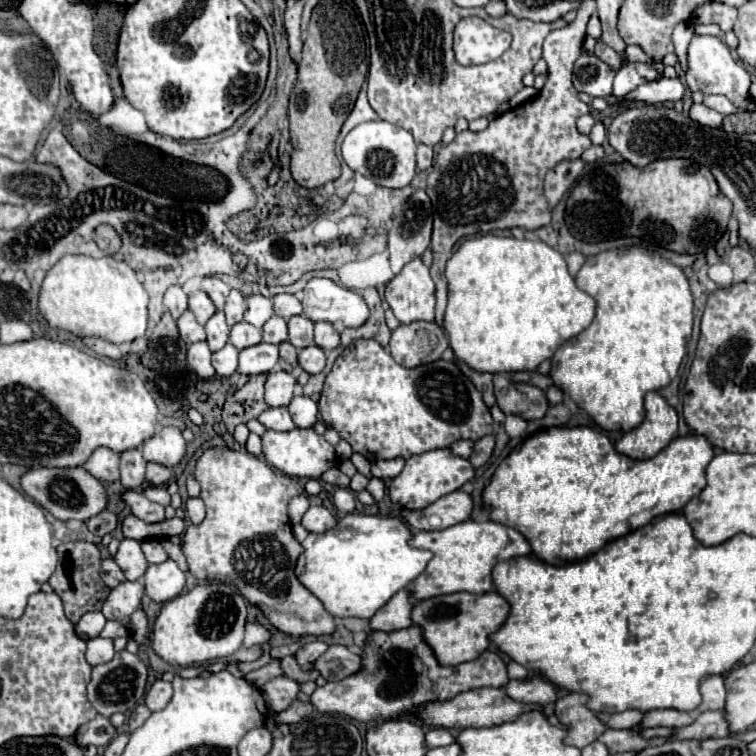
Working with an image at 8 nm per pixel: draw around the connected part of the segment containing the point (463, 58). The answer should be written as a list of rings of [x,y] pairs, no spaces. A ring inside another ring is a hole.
[[[462,18],[454,30],[454,52],[456,60],[468,66],[496,60],[506,48],[492,48],[492,38],[478,38],[476,18]]]

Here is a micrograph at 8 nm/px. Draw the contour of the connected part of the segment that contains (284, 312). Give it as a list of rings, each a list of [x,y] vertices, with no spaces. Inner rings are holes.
[[[276,294],[274,296],[274,312],[282,318],[290,318],[294,314],[302,314],[302,304],[294,294]]]

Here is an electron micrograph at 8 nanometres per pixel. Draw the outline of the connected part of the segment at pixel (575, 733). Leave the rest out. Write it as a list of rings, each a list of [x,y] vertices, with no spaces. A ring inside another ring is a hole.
[[[570,692],[556,702],[556,718],[568,730],[564,742],[580,750],[586,744],[594,742],[606,730],[606,726],[596,718],[596,714],[586,708],[586,700],[586,694]]]

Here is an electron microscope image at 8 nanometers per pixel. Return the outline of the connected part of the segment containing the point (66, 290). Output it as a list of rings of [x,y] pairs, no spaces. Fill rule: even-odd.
[[[70,254],[58,260],[54,268],[48,270],[42,288],[40,288],[40,314],[48,320],[52,328],[68,330],[74,336],[98,336],[110,340],[114,344],[132,342],[138,336],[144,336],[148,324],[148,292],[144,290],[142,282],[136,278],[136,272],[122,260],[112,256],[104,258],[90,258],[84,254]]]

